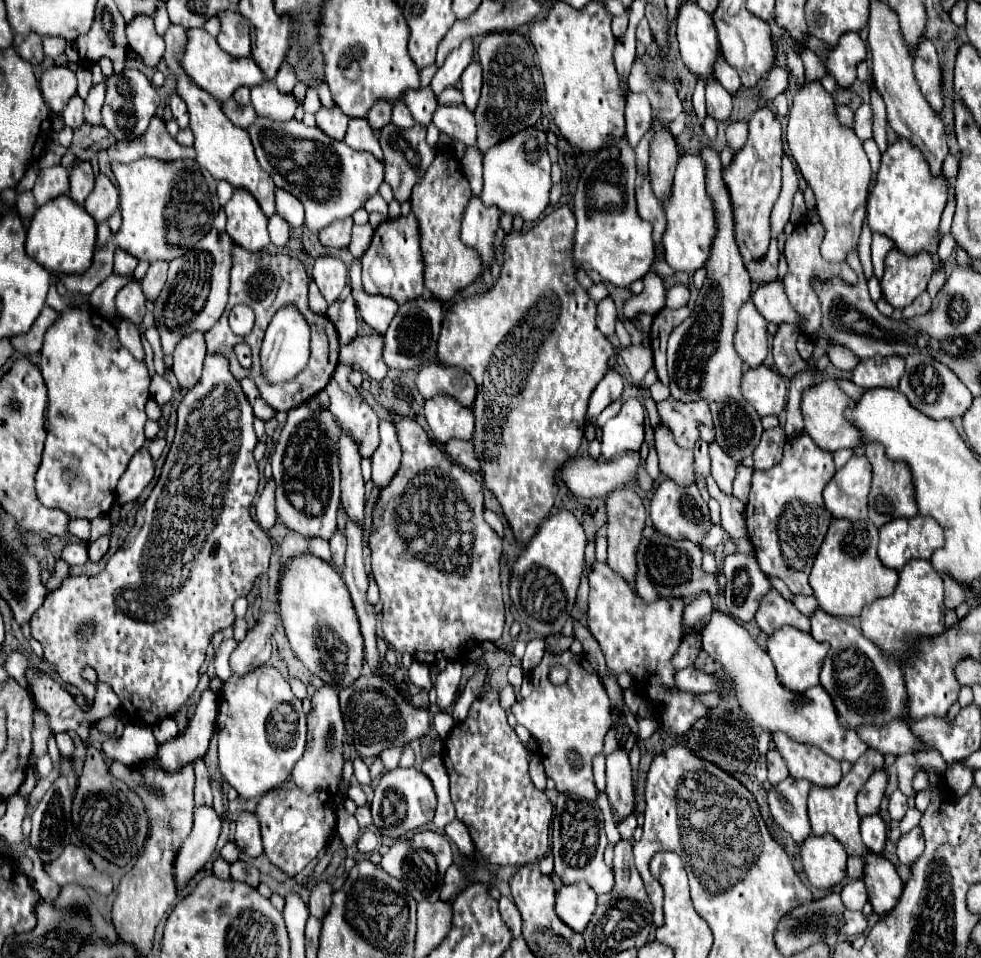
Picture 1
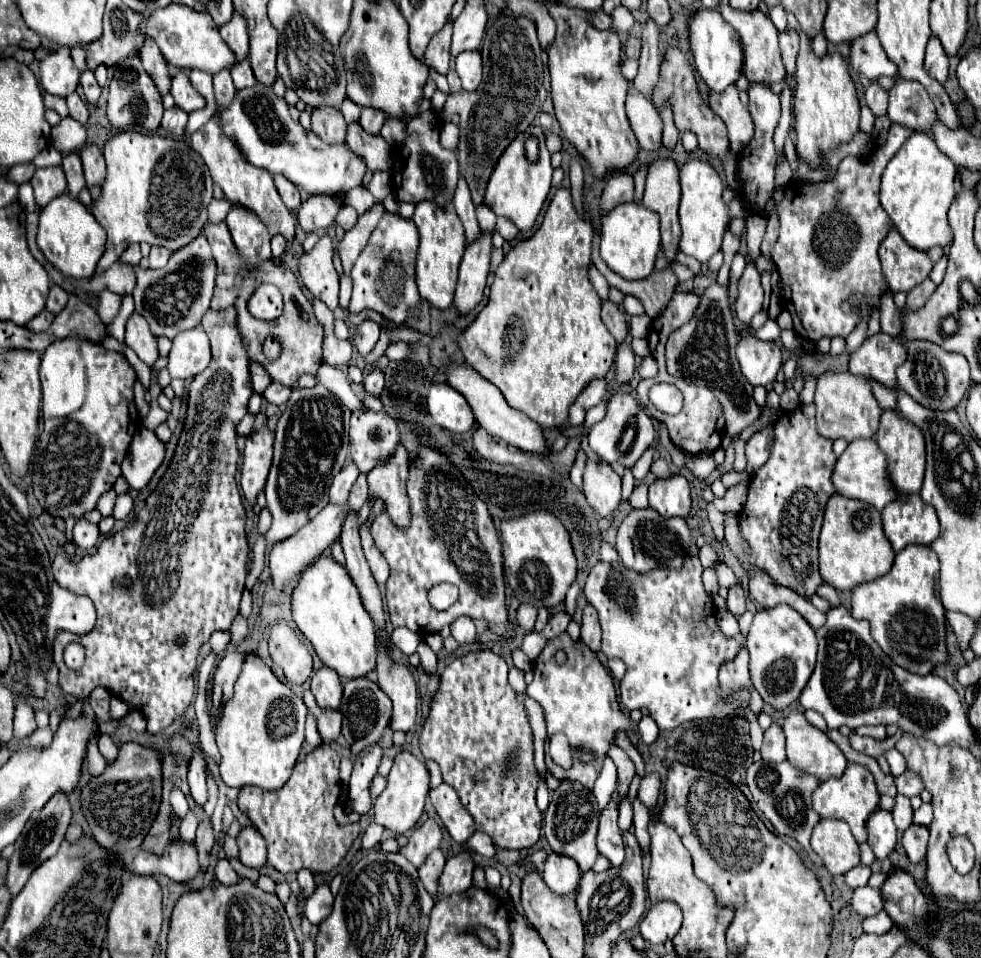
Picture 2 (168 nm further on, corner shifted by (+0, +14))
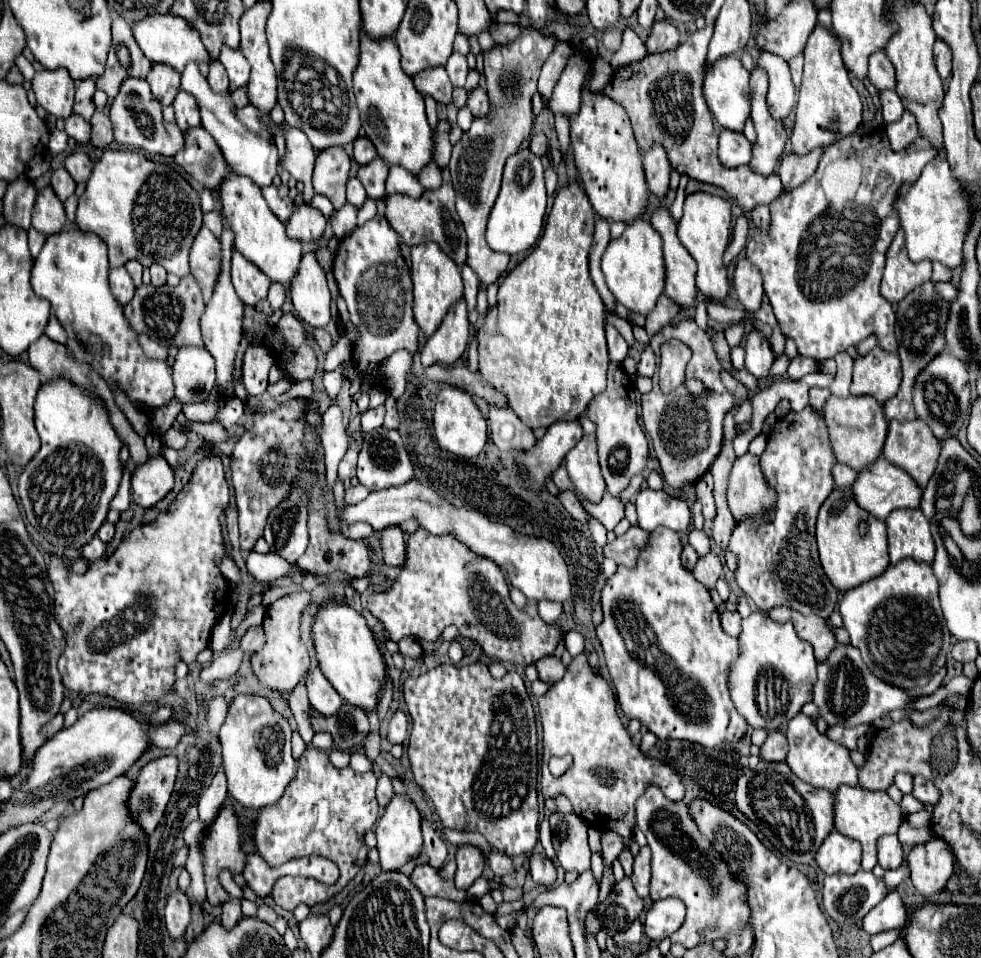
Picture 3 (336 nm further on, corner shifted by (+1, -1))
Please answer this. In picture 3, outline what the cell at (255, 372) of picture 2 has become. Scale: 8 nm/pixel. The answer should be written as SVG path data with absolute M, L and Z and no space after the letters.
M250 344L244 352L242 362L242 382L248 394L258 396L266 392L268 386L268 370L274 364L274 356L264 344Z

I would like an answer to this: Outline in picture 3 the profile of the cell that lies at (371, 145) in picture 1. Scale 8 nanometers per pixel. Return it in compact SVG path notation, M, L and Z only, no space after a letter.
M374 158L370 164L360 166L358 170L358 180L364 184L366 194L370 198L384 198L386 196L386 178L388 178L388 166L382 164L380 158Z

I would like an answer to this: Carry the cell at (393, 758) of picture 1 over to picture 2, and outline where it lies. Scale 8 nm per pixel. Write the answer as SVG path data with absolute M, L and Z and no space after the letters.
M377 633L377 683L393 701L393 731L409 731L417 721L417 681L407 665L393 659Z

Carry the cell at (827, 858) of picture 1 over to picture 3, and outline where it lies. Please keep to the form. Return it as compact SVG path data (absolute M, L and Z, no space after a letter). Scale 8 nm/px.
M832 830L816 852L816 862L824 874L854 874L860 870L860 844Z

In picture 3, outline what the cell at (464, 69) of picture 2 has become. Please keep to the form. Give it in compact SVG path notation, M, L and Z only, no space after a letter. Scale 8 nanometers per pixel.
M480 86L476 90L472 90L472 94L468 96L468 106L474 116L486 116L486 112L490 110L488 100L486 100L486 92Z

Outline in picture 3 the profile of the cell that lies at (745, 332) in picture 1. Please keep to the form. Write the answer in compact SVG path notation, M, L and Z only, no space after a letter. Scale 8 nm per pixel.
M748 258L738 260L734 270L734 290L738 294L738 300L744 304L746 310L754 312L760 308L762 296L764 296L764 284L762 274L754 264L750 264Z

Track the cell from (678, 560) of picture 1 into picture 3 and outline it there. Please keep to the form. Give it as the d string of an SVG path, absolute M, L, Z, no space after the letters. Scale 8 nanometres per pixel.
M634 526L624 536L618 536L614 542L608 542L604 546L604 556L610 556L612 560L616 560L616 564L632 568L636 566L636 558L646 546L646 540L648 540L648 532Z

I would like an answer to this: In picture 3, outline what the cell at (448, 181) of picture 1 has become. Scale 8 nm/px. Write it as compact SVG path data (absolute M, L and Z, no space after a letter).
M426 242L412 248L410 272L414 284L414 320L418 322L420 332L428 338L436 332L446 312L462 298L462 276L454 260L450 260L434 242Z

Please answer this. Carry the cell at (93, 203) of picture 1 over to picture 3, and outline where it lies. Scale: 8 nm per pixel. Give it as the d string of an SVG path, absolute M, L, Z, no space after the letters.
M74 150L66 156L64 160L64 166L66 170L70 172L70 176L76 180L76 182L82 182L82 180L88 180L90 174L92 174L92 162L88 160L86 152L82 150Z

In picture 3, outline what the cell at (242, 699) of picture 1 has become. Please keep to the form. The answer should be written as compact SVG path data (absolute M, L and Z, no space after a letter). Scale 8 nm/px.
M240 694L230 704L226 722L220 728L220 742L228 792L238 804L260 810L280 800L284 788L296 774L296 760L292 758L290 738L292 730L288 722L270 706L266 698L256 694Z

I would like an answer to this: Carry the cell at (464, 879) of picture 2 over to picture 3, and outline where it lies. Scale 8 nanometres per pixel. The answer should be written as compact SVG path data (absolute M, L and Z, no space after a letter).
M464 844L456 852L456 864L458 864L458 870L456 870L456 876L454 876L456 888L466 890L476 878L480 878L484 864L486 864L486 858L476 846Z

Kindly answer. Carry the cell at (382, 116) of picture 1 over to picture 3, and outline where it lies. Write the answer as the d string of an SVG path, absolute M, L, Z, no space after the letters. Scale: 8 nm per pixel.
M358 138L356 142L354 142L354 162L358 164L358 166L364 166L364 164L368 164L370 160L374 160L376 158L376 150L374 150L374 146L370 144L370 140L368 138Z

